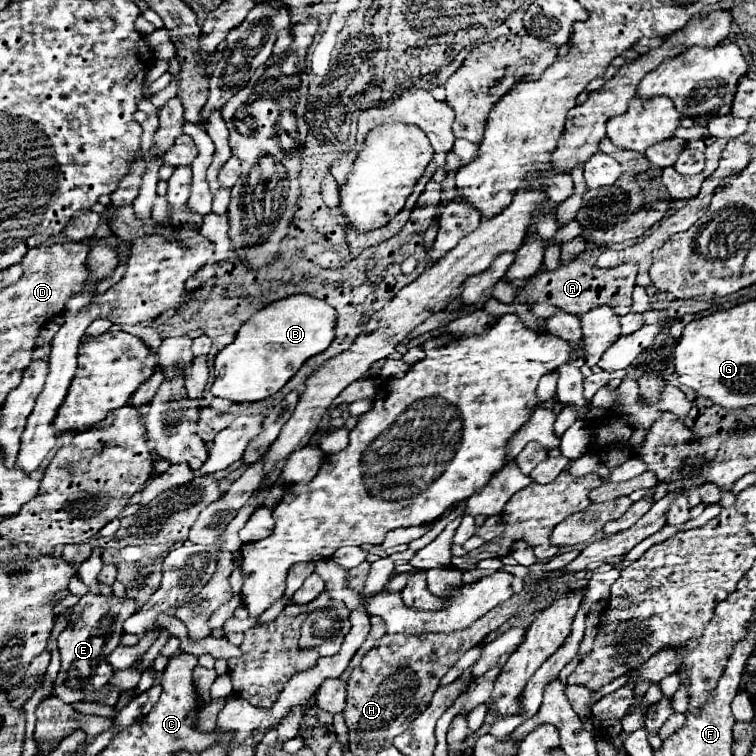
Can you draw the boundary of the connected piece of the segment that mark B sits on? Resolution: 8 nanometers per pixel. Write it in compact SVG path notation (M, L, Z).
M291 295L257 311L241 325L235 341L217 353L211 393L233 403L263 401L275 395L301 365L325 351L335 339L337 313L325 301L311 295Z

